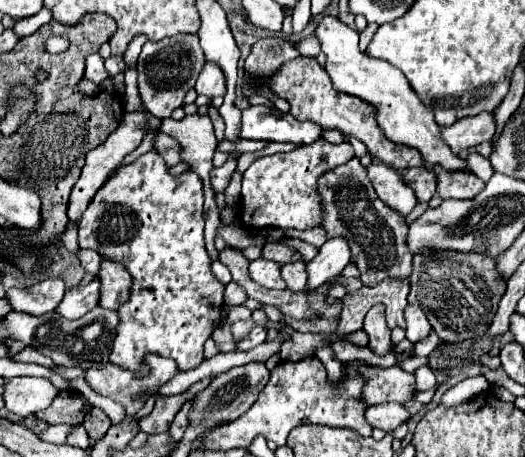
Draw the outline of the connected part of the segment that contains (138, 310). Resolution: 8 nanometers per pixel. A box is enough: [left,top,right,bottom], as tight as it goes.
[78,150,224,372]

